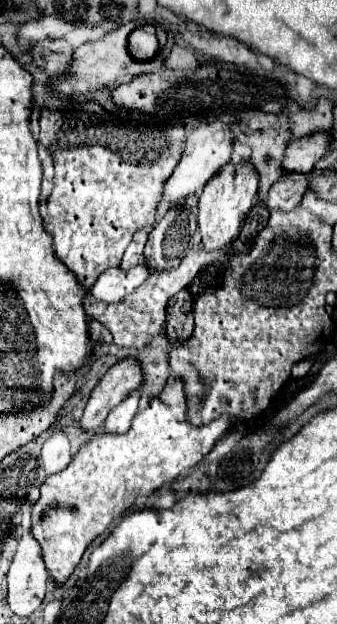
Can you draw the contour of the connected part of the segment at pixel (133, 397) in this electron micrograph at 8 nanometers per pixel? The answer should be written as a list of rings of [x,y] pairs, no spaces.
[[[132,391],[128,393],[128,397],[124,397],[124,401],[120,401],[106,417],[104,423],[104,431],[106,433],[126,433],[130,429],[132,417],[138,411],[138,401],[140,401],[142,393],[140,391]]]

